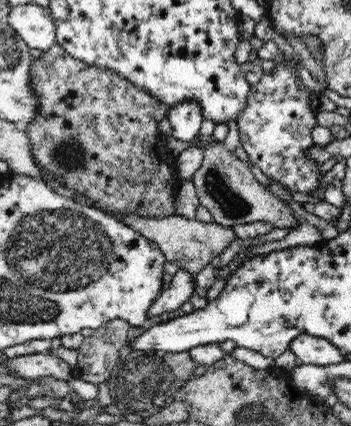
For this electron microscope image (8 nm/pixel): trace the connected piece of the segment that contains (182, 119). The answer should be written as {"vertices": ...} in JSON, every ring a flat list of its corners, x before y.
{"vertices":[[181,101,167,112,167,116,171,124,171,136,175,139,189,143,199,134,203,115,195,101]]}

